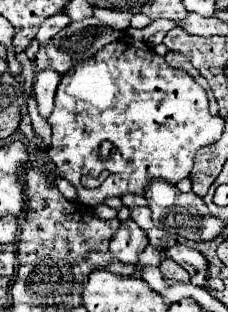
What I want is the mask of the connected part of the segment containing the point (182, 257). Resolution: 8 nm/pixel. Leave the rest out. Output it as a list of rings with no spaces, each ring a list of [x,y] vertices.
[[[174,244],[172,248],[166,250],[166,256],[178,262],[188,274],[190,282],[196,286],[206,286],[208,282],[208,262],[202,256],[202,252],[188,248],[186,244]]]

